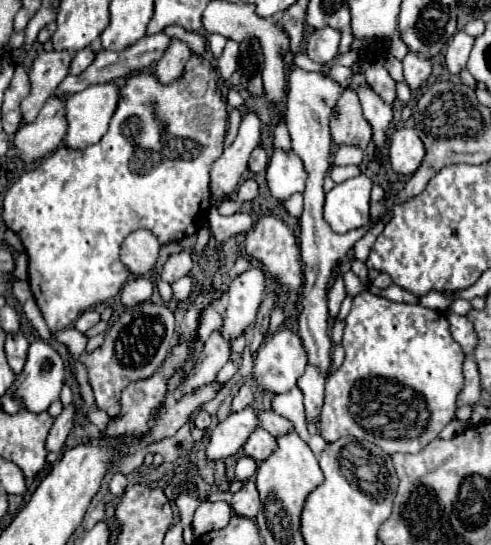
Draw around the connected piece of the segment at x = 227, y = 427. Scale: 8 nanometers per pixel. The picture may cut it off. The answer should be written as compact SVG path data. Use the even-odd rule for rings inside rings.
M252 406L232 412L226 420L218 422L218 426L210 434L210 442L206 446L206 458L208 460L226 460L234 456L242 444L246 442L246 436L258 426L258 416Z

